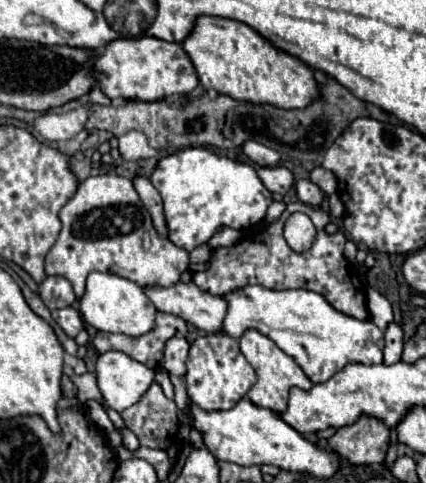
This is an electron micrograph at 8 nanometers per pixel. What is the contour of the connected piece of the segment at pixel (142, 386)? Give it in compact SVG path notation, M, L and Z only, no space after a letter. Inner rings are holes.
M109 351L99 355L95 375L105 403L121 413L147 393L155 371L125 353Z

